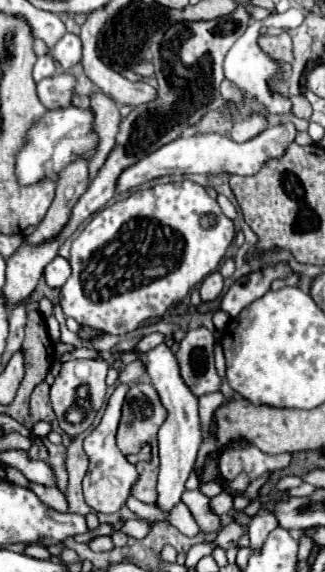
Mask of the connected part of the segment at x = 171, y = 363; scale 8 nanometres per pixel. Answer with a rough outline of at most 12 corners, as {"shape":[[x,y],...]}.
{"shape":[[165,343],[145,369],[167,409],[159,429],[159,499],[181,501],[203,441],[197,397]]}

